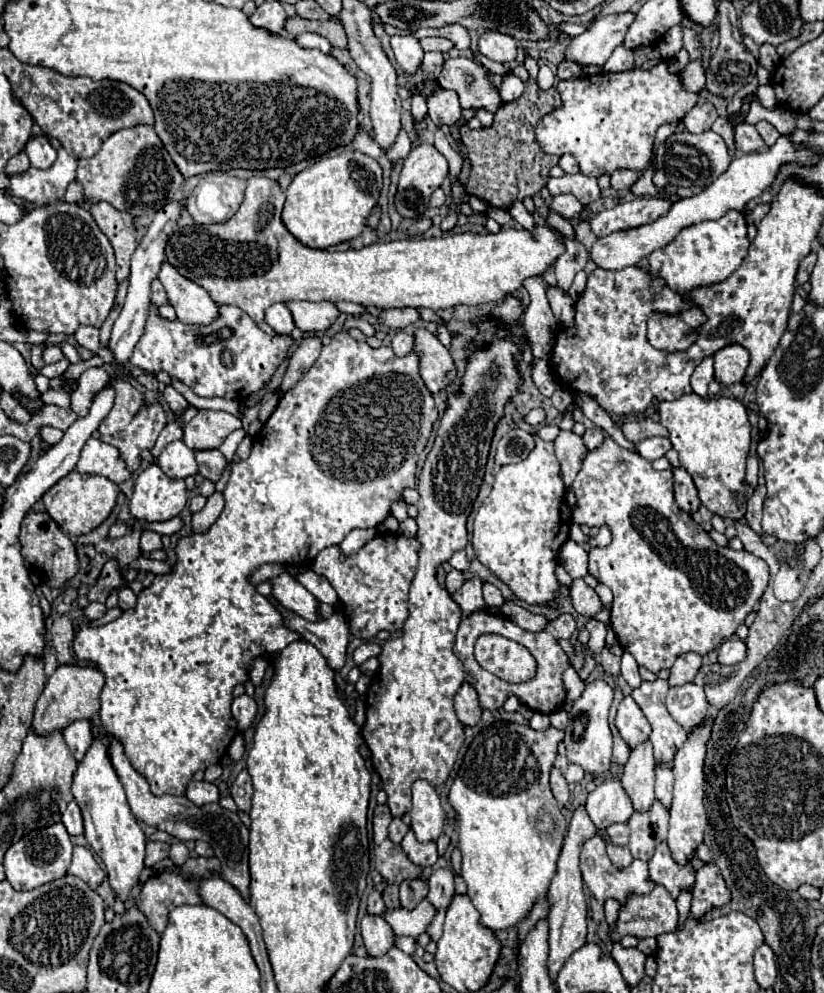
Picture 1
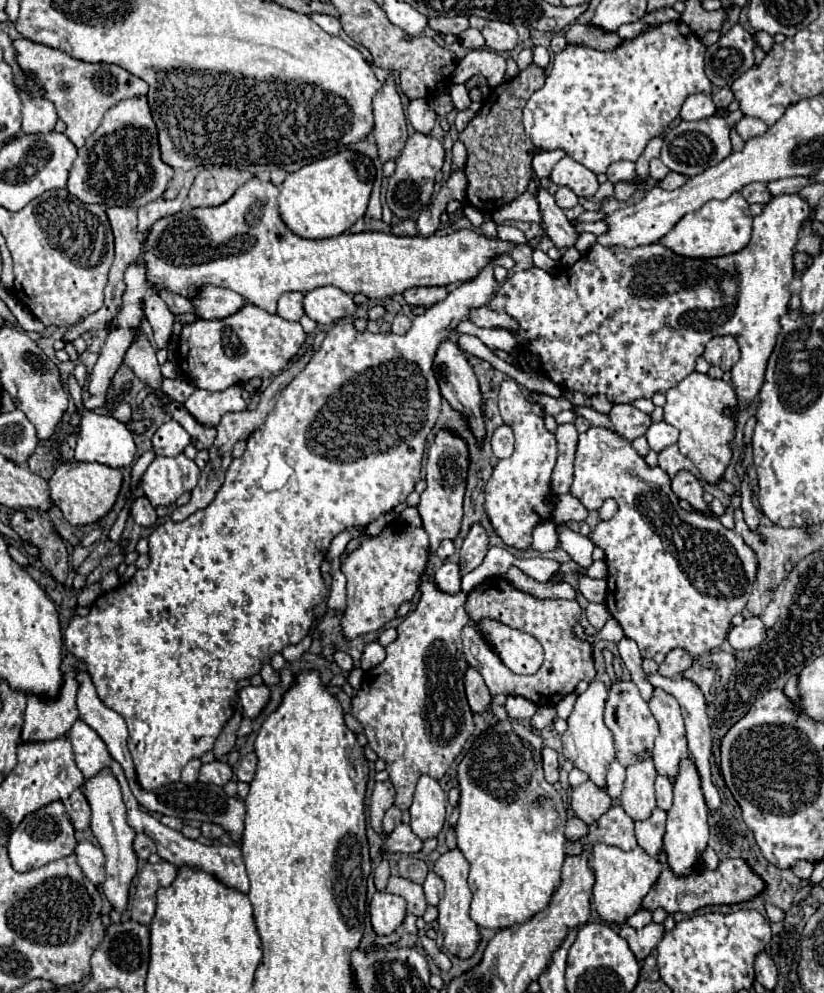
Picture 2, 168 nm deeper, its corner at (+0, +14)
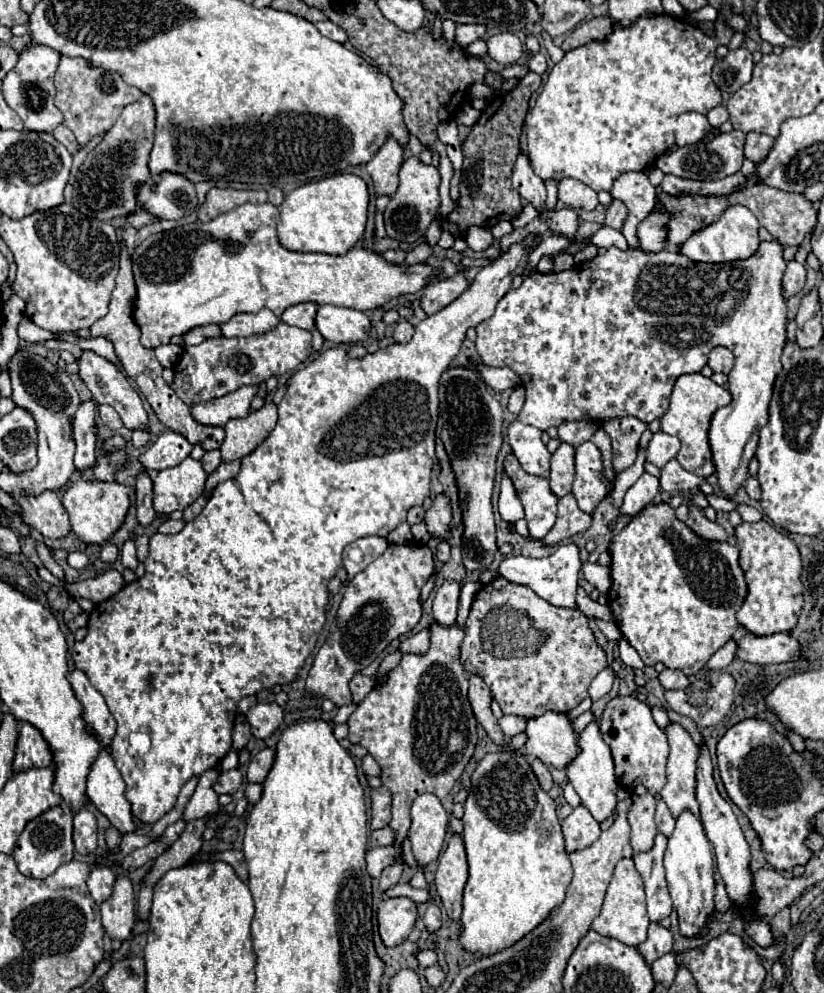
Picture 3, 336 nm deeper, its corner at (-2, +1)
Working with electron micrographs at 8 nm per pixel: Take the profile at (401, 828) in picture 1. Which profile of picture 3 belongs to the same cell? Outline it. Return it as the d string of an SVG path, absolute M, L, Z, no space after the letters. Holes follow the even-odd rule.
M390 826L374 830L372 836L370 836L372 846L392 846L394 842L396 842L396 834L394 834L394 830Z

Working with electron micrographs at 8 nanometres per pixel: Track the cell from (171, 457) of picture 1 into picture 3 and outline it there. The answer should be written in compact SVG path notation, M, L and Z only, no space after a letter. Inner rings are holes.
M168 430L140 456L140 462L144 464L144 468L150 470L174 468L184 458L188 458L190 452L192 452L192 444L184 436Z

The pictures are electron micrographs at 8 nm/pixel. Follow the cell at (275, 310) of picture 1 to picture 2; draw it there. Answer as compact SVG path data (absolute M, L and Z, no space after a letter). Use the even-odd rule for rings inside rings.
M284 293L278 299L278 311L276 313L288 321L298 321L304 315L302 299L304 299L304 293Z

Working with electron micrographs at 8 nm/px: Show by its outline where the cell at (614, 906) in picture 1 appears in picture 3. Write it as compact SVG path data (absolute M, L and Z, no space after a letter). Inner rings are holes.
M650 924L648 938L638 946L638 952L646 960L646 964L652 964L656 958L672 952L672 934L670 930L662 928L660 924Z

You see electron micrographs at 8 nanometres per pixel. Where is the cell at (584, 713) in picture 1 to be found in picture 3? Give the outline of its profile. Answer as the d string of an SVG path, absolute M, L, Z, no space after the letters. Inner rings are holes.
M594 718L580 734L578 734L578 748L580 752L576 754L576 758L566 766L566 772L568 772L568 780L572 782L574 790L578 792L580 800L582 800L582 806L586 806L592 816L602 822L606 820L612 810L616 808L616 776L614 776L614 760L612 760L612 752L610 752L610 746L602 740L602 734L600 734L600 722L598 718Z

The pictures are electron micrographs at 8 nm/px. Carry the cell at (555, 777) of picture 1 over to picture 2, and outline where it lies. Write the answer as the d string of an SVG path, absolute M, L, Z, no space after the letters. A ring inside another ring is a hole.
M548 747L542 749L542 765L544 765L546 781L556 783L558 781L558 755L554 749L548 749Z

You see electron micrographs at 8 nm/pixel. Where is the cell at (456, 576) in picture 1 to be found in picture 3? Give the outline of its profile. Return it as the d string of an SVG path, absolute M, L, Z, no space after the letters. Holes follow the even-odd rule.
M446 580L434 596L434 620L442 626L450 626L456 620L456 608L458 608L458 596L460 596L460 582Z

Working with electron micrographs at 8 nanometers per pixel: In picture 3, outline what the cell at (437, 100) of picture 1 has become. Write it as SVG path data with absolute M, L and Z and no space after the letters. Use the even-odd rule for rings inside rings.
M512 64L512 66L506 66L498 72L504 80L510 80L510 78L524 78L528 74L528 66L520 66L520 64Z

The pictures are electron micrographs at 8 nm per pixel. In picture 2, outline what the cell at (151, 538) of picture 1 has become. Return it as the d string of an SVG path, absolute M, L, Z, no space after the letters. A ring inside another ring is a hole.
M136 497L130 507L130 515L142 527L152 527L156 523L156 511L146 497Z

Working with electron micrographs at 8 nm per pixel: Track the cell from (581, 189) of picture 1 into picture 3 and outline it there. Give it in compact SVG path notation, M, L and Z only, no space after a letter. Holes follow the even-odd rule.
M562 178L558 182L558 198L570 208L578 208L578 210L586 210L586 212L590 212L598 206L596 192L590 186L586 186L584 182L574 180L574 178Z

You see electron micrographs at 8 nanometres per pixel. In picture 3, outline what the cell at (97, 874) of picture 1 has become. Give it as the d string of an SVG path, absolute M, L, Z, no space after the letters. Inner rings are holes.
M96 864L96 866L90 870L88 890L90 890L92 898L96 900L96 904L104 902L104 900L112 894L112 884L114 884L114 880L116 880L116 874L114 874L108 866Z

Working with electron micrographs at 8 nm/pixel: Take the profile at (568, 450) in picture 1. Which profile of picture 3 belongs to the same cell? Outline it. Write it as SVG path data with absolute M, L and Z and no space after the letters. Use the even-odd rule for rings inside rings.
M562 442L560 448L552 454L550 464L550 488L558 498L562 498L572 490L574 482L574 446Z

